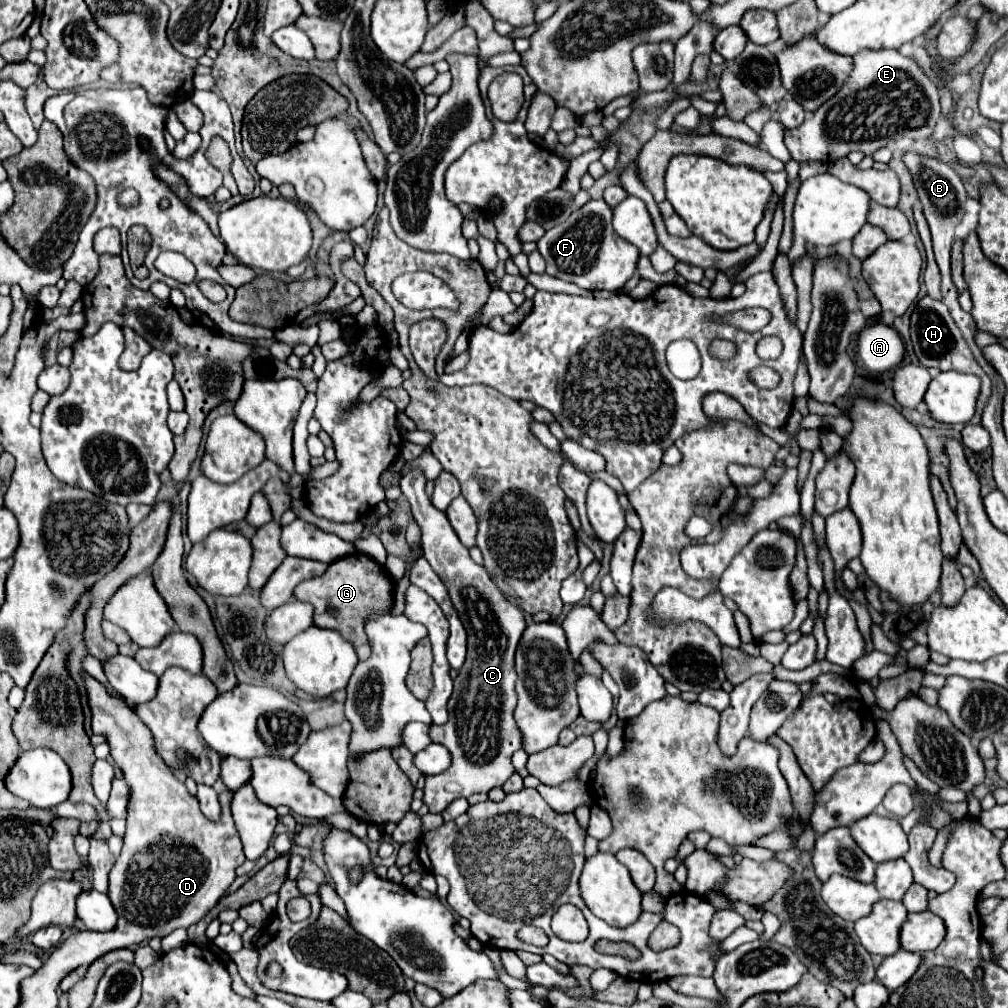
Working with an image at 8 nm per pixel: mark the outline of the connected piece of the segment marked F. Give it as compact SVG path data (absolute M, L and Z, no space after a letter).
M591 200L583 208L575 210L565 222L547 230L545 236L537 242L539 252L547 262L547 274L565 282L573 282L583 290L621 290L625 282L635 274L640 252L637 246L615 234L611 218L613 212L603 200Z

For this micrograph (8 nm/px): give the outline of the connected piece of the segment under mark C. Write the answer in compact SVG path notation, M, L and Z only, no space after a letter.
M411 468L401 478L401 490L411 504L413 518L421 526L423 556L449 588L453 606L469 636L467 660L455 678L455 690L449 700L449 720L443 726L431 728L433 742L447 746L453 756L449 770L436 776L425 776L423 802L427 804L429 812L441 814L453 800L503 786L513 774L511 756L521 748L523 740L521 730L513 720L513 710L517 706L517 674L513 654L527 624L519 606L495 586L483 566L471 560L469 550L459 542L445 512L435 510L425 494L425 482L425 474L419 468Z

